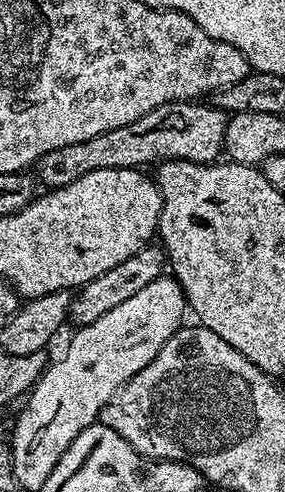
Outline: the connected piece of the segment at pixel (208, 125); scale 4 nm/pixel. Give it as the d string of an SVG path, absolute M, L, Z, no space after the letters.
M206 101L165 103L152 109L152 113L144 113L144 117L132 121L132 125L100 133L100 137L92 137L92 141L79 141L77 145L46 153L36 164L36 179L41 186L43 183L43 188L53 189L80 181L80 177L92 173L92 169L146 169L149 163L157 165L167 159L212 163L223 154L227 118L227 112Z

